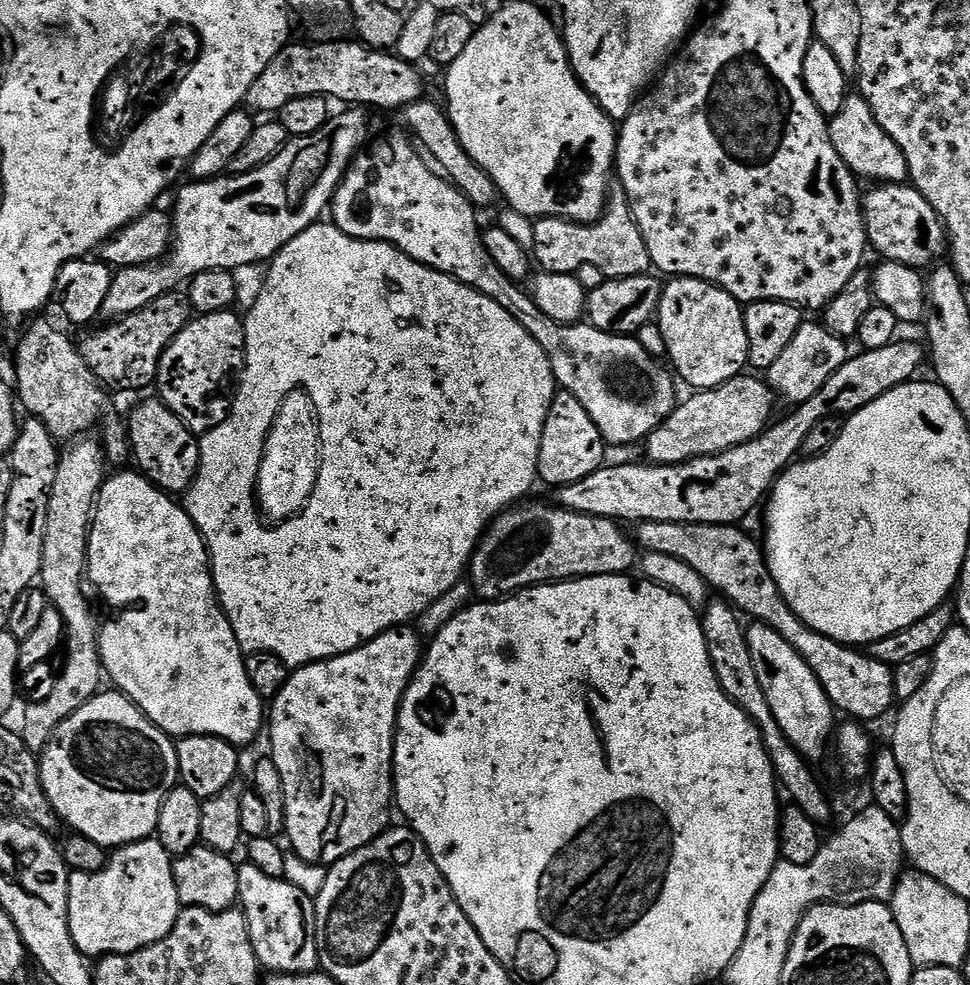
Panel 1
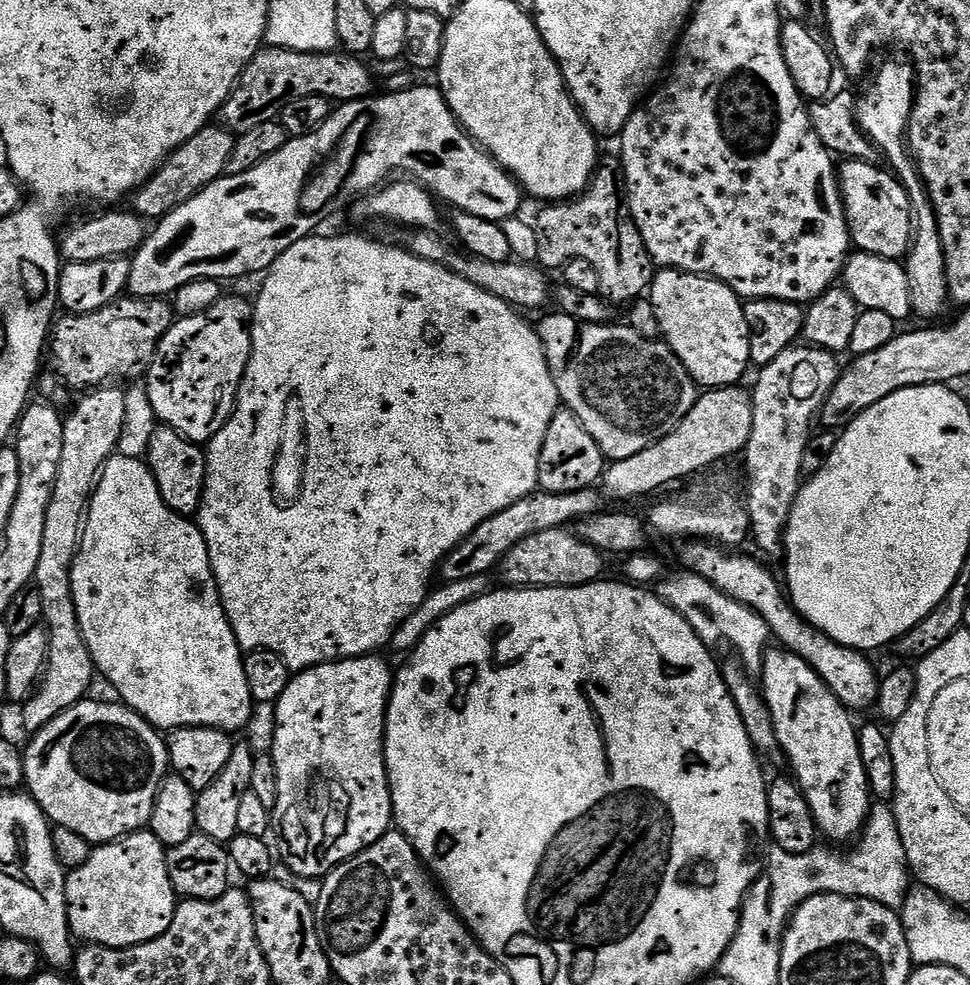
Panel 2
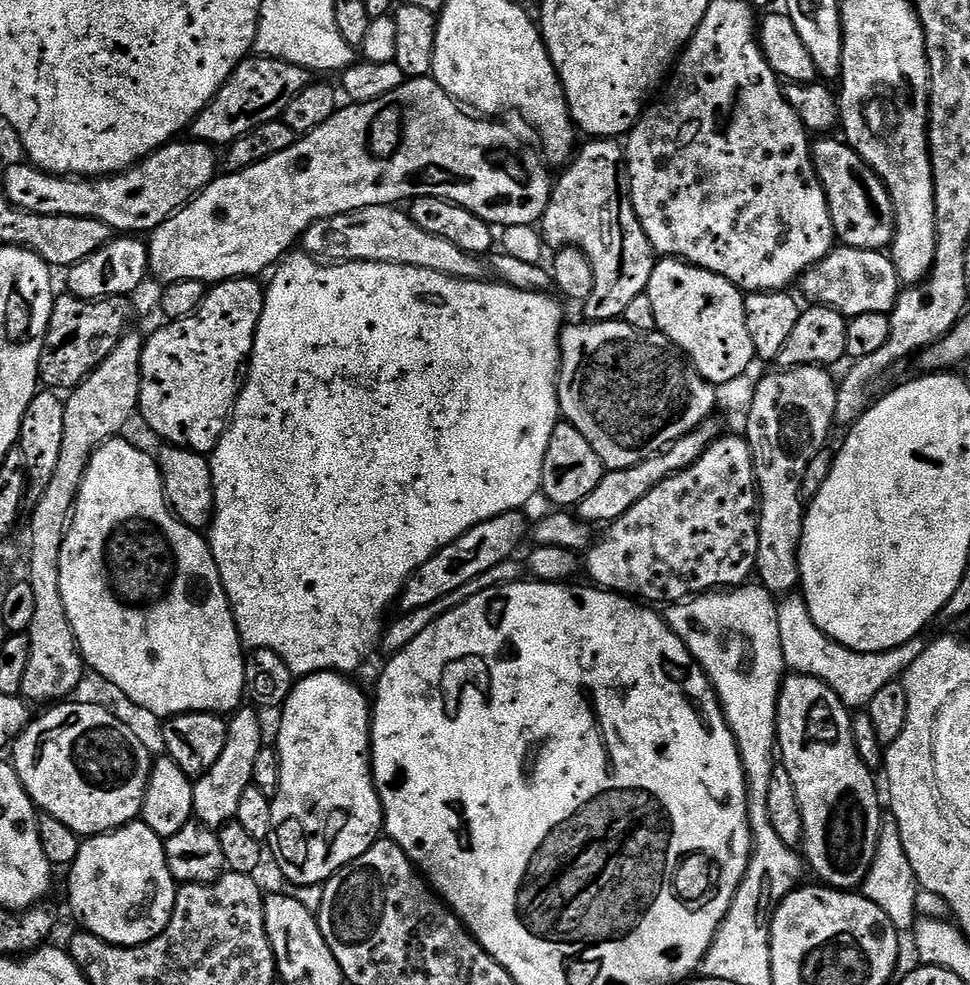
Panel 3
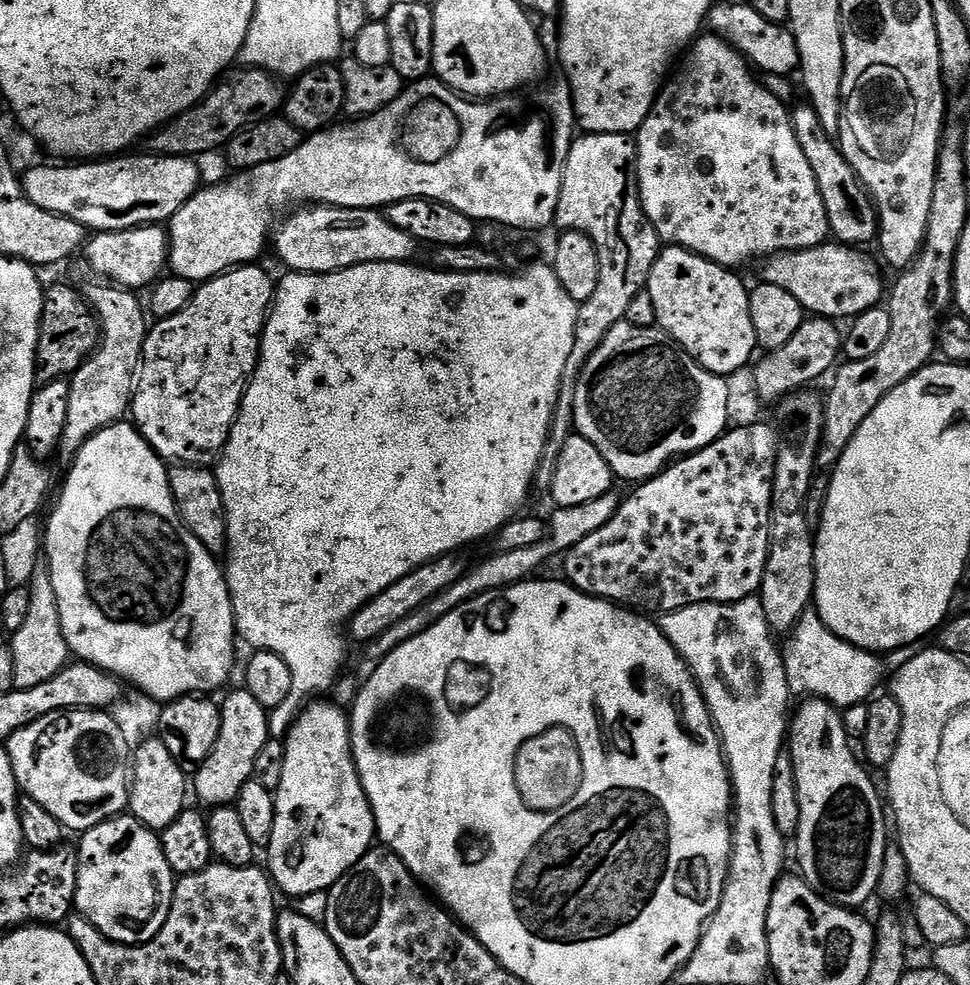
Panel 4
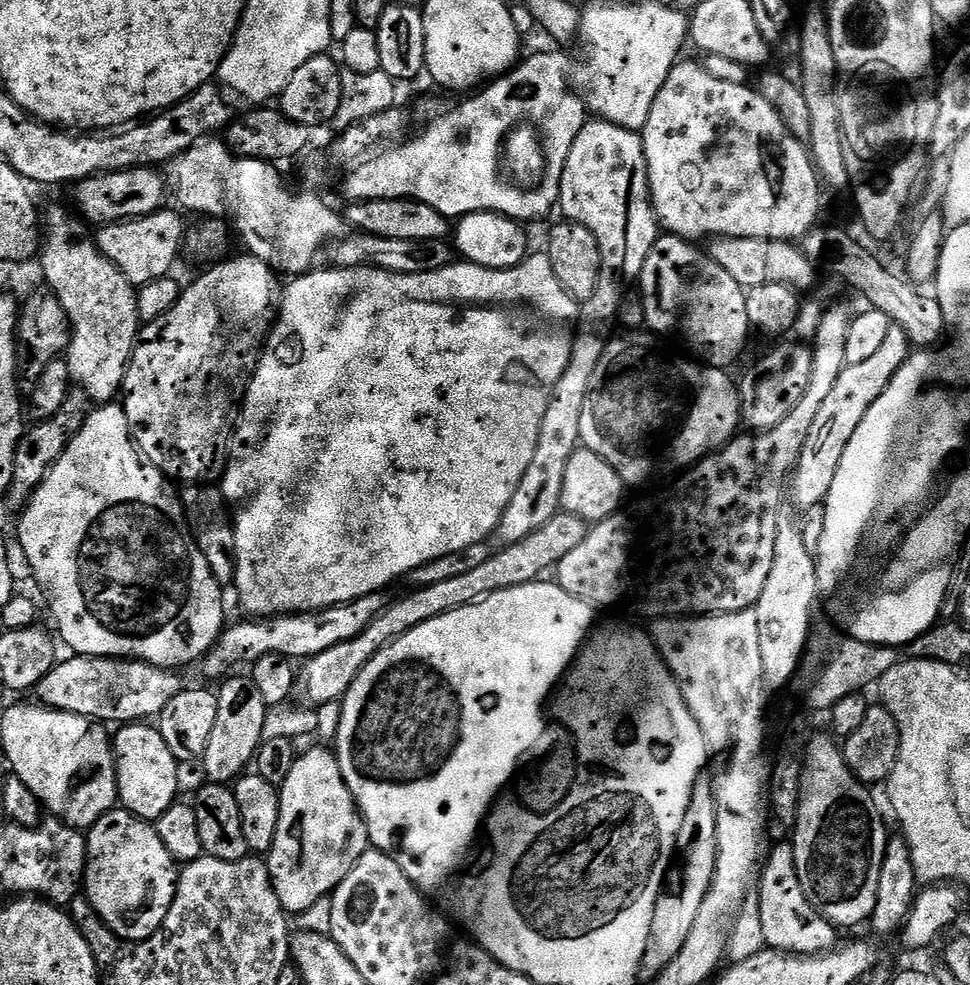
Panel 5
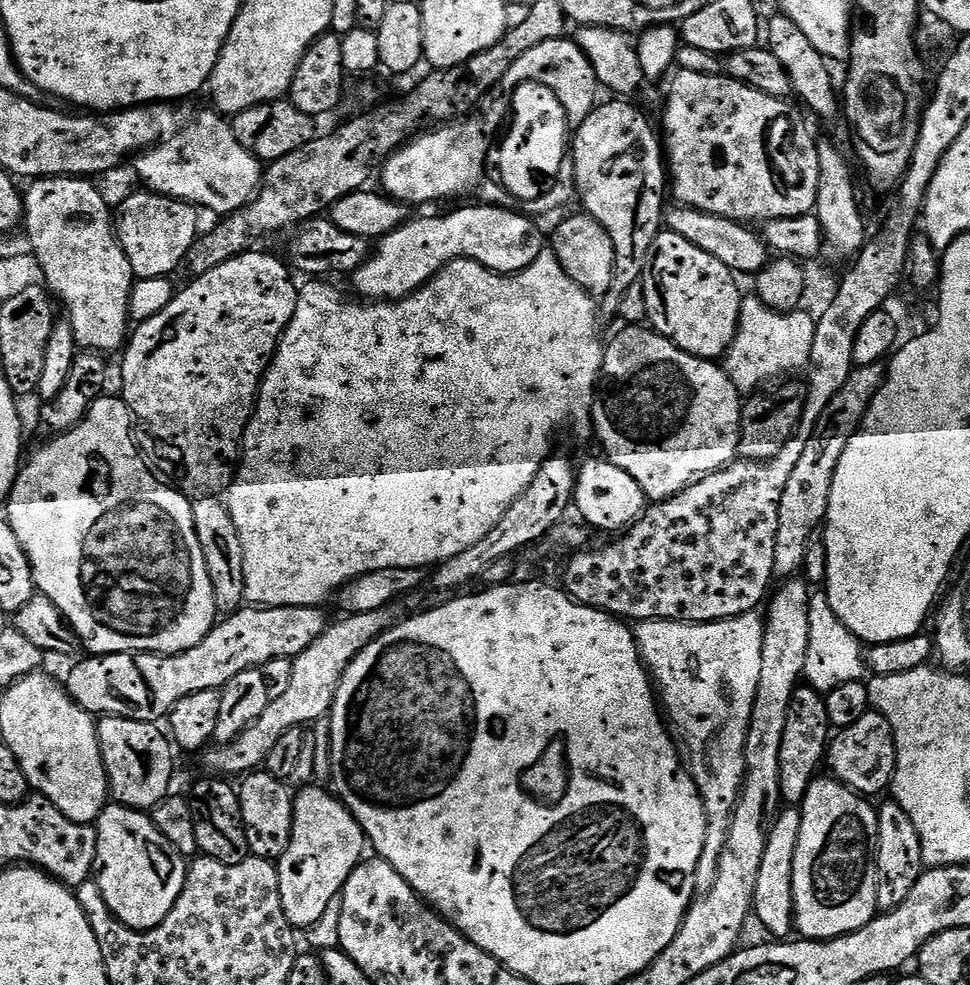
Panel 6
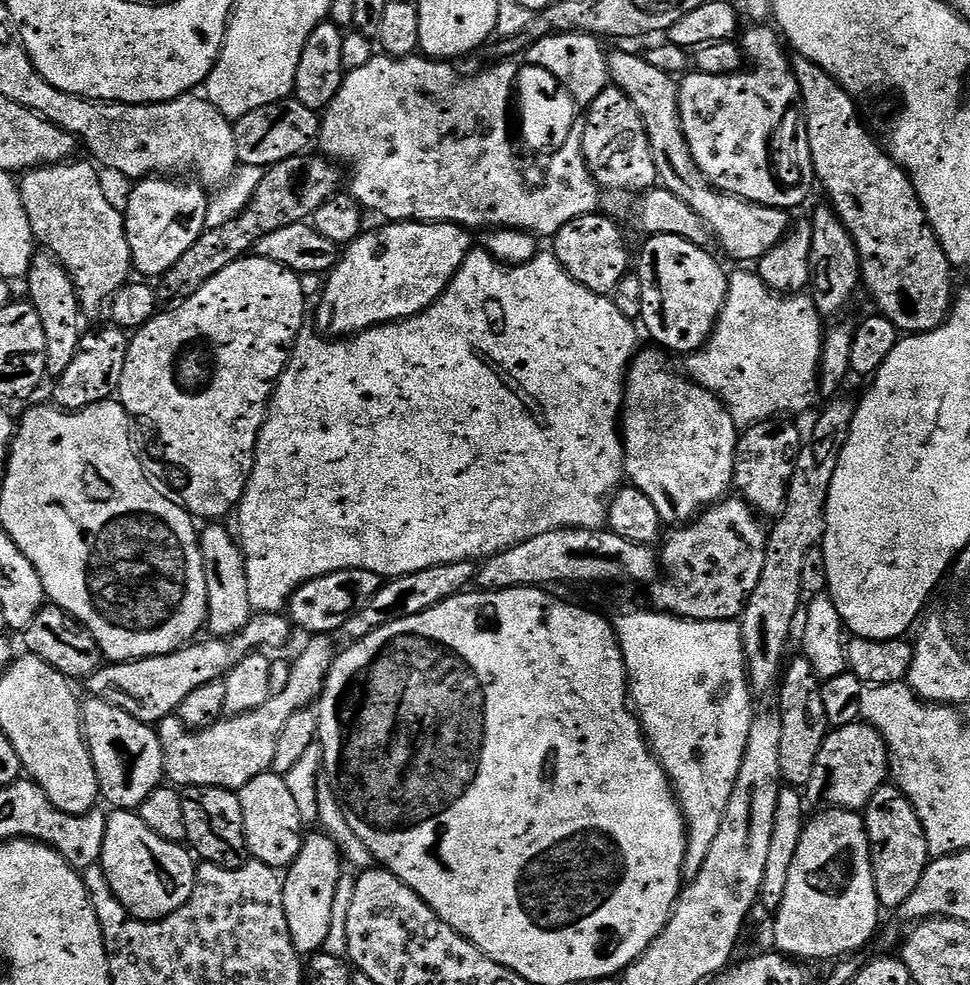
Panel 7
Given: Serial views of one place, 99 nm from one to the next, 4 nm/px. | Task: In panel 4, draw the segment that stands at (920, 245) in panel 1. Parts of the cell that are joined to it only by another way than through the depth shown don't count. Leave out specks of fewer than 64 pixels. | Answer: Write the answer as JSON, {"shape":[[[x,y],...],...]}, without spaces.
{"shape":[[[810,106],[803,107],[791,109],[792,125],[798,138],[798,146],[802,146],[802,154],[806,154],[810,170],[814,170],[814,178],[818,182],[818,190],[826,206],[829,233],[845,246],[864,246],[860,244],[868,244],[871,240],[873,243],[878,236],[878,221],[868,191],[848,165],[848,159],[841,154],[833,137],[820,127],[816,111]]]}

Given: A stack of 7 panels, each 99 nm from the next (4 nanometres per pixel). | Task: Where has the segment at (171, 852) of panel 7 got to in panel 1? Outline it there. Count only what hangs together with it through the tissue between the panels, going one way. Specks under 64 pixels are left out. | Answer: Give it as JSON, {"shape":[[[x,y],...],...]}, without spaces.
{"shape":[[[149,838],[113,851],[102,870],[69,875],[68,925],[81,954],[89,958],[130,954],[174,930],[182,905],[174,886],[173,859],[160,840]]]}

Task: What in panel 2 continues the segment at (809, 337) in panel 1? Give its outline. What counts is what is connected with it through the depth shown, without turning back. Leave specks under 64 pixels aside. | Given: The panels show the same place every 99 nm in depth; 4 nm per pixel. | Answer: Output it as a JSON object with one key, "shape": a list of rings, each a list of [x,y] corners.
{"shape":[[[797,343],[782,350],[774,362],[763,365],[756,389],[751,389],[754,426],[750,426],[750,438],[742,453],[748,471],[746,507],[751,539],[756,539],[757,546],[768,556],[779,557],[783,553],[784,532],[802,483],[802,456],[814,435],[812,423],[817,423],[820,408],[842,371],[842,364],[836,360],[839,359],[835,352]]]}

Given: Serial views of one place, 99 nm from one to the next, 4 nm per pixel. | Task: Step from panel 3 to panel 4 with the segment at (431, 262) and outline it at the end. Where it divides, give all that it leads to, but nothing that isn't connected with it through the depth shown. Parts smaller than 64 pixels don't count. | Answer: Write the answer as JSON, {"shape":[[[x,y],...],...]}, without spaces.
{"shape":[[[304,206],[299,210],[293,211],[288,221],[277,227],[274,232],[274,240],[276,236],[276,256],[285,264],[285,269],[294,272],[337,272],[343,268],[350,266],[358,266],[359,264],[369,264],[370,262],[398,262],[403,264],[413,259],[416,248],[418,249],[418,241],[410,234],[406,234],[406,230],[398,230],[398,226],[394,226],[388,221],[387,215],[383,211],[374,208],[329,208],[327,206]]]}

